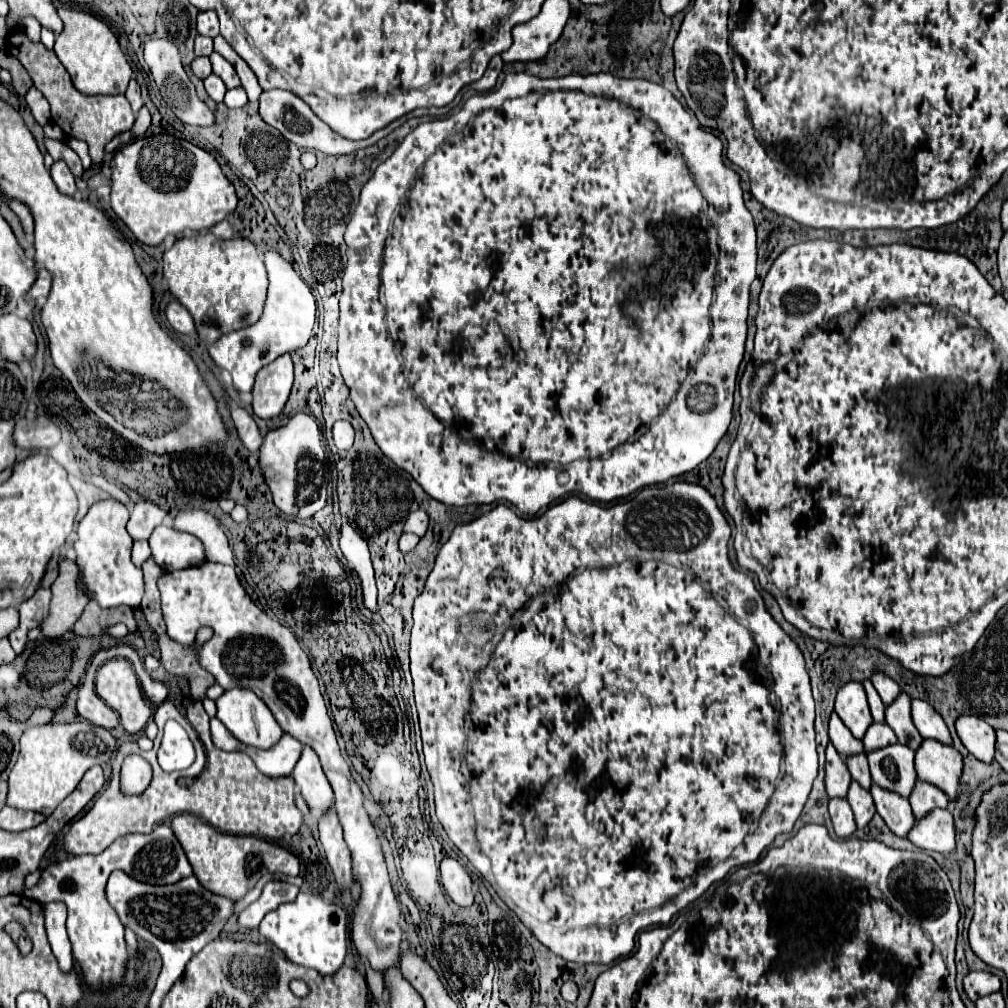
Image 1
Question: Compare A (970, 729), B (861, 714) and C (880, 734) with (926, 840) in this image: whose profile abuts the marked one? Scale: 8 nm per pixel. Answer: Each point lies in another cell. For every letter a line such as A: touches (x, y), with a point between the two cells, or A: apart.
A: apart
B: apart
C: apart

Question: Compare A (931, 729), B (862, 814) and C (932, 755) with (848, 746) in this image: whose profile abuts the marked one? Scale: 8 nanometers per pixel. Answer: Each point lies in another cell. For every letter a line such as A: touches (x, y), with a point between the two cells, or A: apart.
A: apart
B: apart
C: apart

